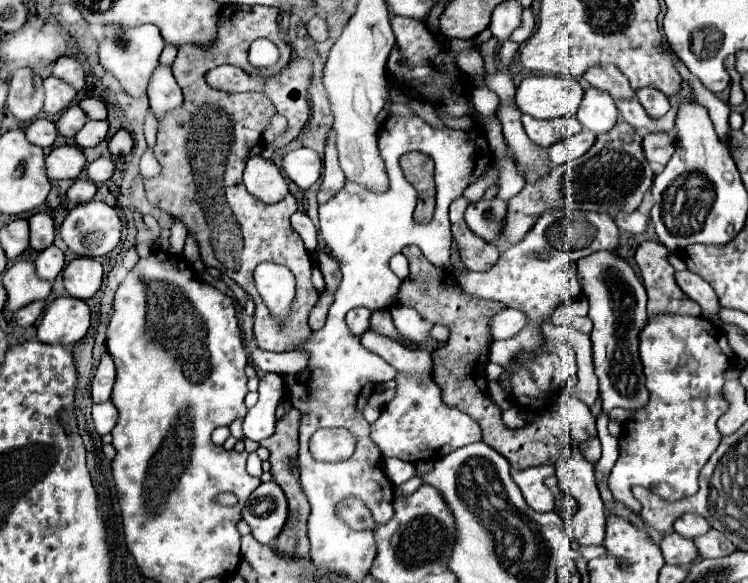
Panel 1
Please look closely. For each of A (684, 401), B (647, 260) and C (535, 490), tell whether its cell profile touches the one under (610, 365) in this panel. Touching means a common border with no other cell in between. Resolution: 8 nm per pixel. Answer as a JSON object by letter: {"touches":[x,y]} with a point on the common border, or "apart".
{"A":{"touches":[642,367]},"B":{"touches":[646,296]},"C":"apart"}

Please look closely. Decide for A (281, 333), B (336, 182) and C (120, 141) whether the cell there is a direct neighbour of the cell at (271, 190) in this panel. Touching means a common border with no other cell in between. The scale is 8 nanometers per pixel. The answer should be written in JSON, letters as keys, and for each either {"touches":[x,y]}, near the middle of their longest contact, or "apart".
{"A":{"touches":[251,193]},"B":"apart","C":"apart"}

